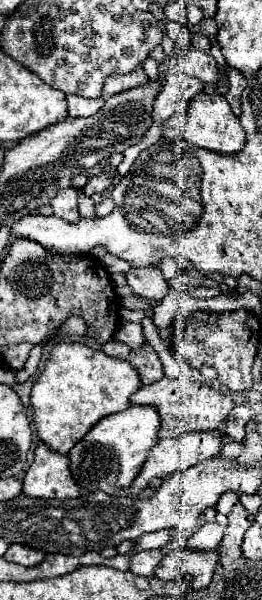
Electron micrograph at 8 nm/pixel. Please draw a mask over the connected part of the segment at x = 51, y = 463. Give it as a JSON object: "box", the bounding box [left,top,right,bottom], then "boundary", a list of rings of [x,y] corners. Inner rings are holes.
{"box":[23,443,79,499],"boundary":[[[39,443],[35,449],[35,461],[23,479],[23,493],[39,499],[79,497],[79,487],[71,477],[67,455],[57,455]]]}

